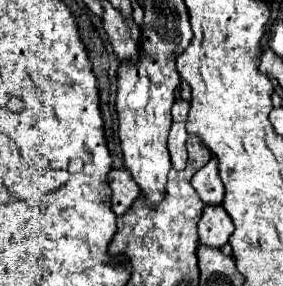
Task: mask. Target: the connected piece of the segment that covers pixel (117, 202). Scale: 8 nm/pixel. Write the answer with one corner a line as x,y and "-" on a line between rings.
112,169
108,173
108,187
112,191
110,195
110,207
116,215
124,215
134,199
138,197
138,185
134,185
134,179
126,169

